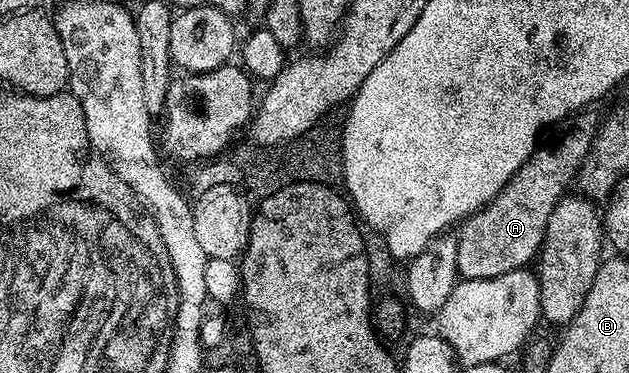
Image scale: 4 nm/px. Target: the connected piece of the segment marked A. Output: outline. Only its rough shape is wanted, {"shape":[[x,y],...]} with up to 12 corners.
{"shape":[[602,119],[551,128],[498,197],[464,220],[460,279],[539,256]]}

